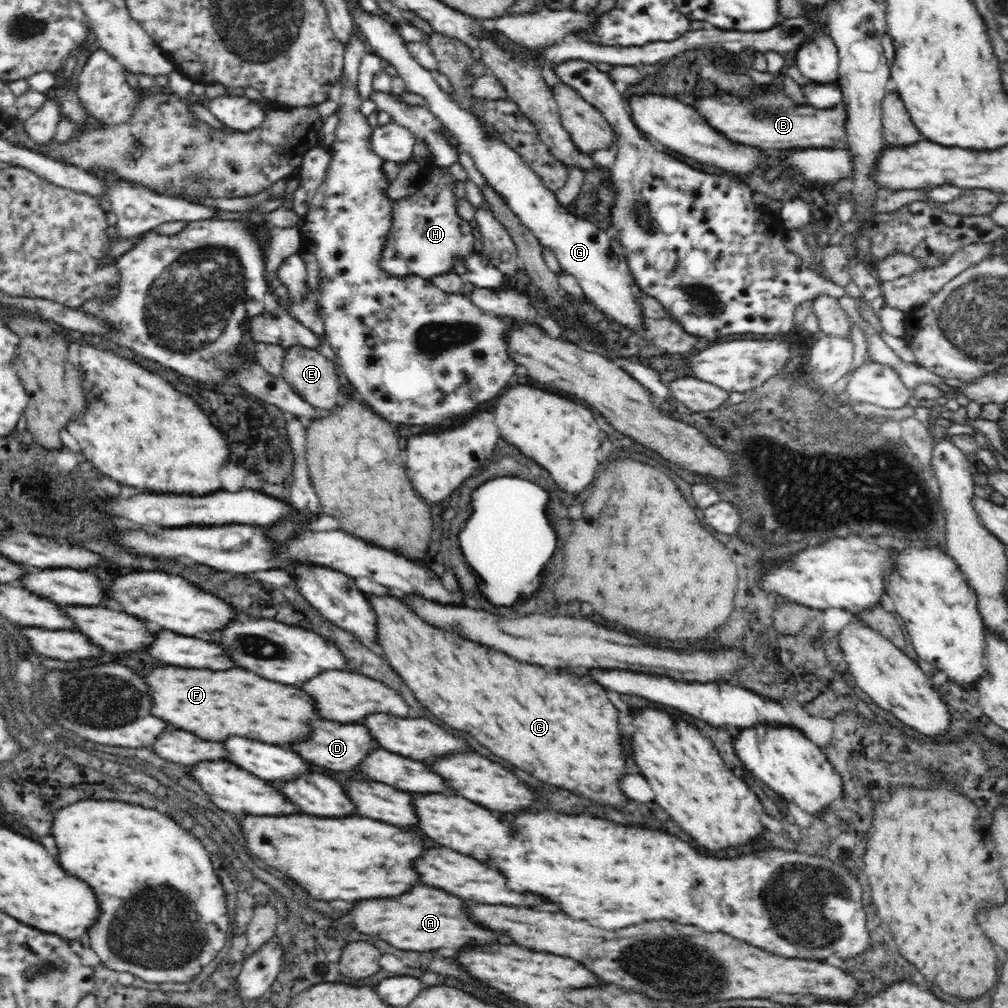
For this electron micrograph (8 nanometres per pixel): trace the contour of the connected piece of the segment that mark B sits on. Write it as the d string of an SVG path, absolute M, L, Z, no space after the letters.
M759 90L744 98L731 94L694 98L693 107L705 122L736 146L756 146L760 151L834 149L834 144L846 142L843 102L820 110L810 104L794 103L783 91L767 94Z

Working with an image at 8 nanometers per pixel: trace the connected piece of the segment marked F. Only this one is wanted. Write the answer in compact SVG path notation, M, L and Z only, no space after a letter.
M160 666L154 668L148 676L144 676L150 698L152 698L152 714L182 728L202 736L204 740L226 740L228 736L244 736L252 740L260 740L266 744L288 744L294 740L302 740L308 736L308 722L316 716L314 704L306 694L294 686L278 684L266 680L254 672L242 668L230 670L208 670L208 668L178 668L178 666Z

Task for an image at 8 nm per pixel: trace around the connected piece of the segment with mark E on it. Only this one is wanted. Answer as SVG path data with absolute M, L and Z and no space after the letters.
M300 345L288 347L282 377L312 406L327 410L337 407L336 394L340 382L334 361L324 357L318 349Z

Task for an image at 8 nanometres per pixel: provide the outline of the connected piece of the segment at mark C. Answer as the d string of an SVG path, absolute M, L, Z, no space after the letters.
M394 593L386 594L383 596L372 595L367 596L372 609L376 611L378 628L378 640L377 643L384 649L384 655L389 660L389 669L396 670L402 680L412 688L414 696L432 712L436 714L438 718L444 720L444 724L448 724L450 728L456 728L456 730L466 730L470 732L482 746L486 746L492 754L508 760L510 764L514 764L516 768L520 770L526 770L530 772L534 778L546 782L546 784L552 784L552 786L560 786L560 788L566 788L566 790L574 790L578 792L580 796L584 798L590 798L598 804L604 804L604 806L612 806L616 810L622 810L628 802L626 802L626 796L622 794L620 790L620 776L626 774L626 760L624 760L624 742L622 742L622 734L618 730L618 710L612 706L612 702L608 700L606 696L606 690L596 684L592 678L588 676L574 676L574 674L562 674L562 672L546 672L542 666L532 666L532 664L520 664L518 660L514 660L512 656L506 656L502 652L496 652L492 648L484 648L480 644L474 644L458 634L452 634L452 632L440 632L438 628L432 628L430 624L426 624L422 618L418 618L414 612L410 612L410 608L406 608L400 600L394 598Z

